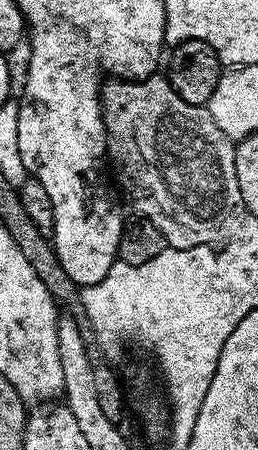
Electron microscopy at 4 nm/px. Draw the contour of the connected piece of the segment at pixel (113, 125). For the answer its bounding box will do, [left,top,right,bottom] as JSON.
[100,73,242,249]

